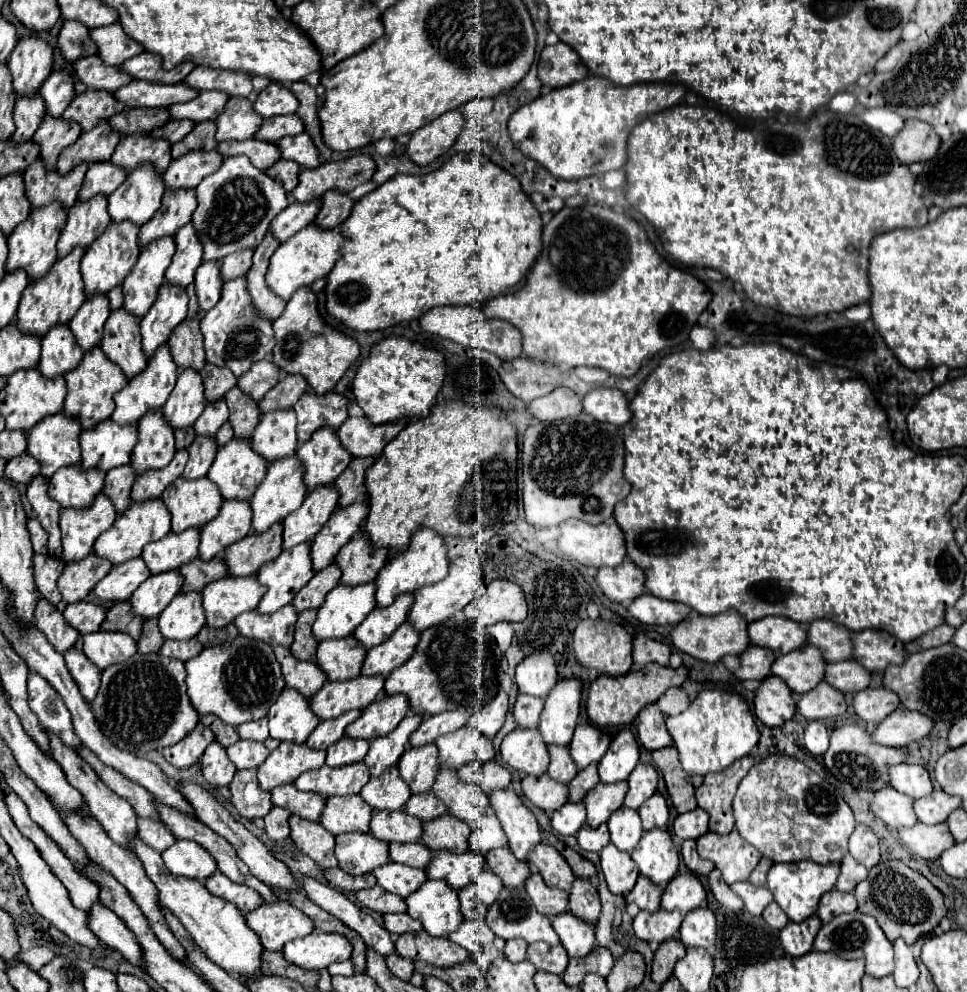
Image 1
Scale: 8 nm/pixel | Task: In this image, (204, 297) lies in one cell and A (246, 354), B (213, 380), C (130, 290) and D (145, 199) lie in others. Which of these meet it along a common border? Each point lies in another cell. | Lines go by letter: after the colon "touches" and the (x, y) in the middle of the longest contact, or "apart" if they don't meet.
A: touches (217, 300)
B: apart
C: apart
D: apart

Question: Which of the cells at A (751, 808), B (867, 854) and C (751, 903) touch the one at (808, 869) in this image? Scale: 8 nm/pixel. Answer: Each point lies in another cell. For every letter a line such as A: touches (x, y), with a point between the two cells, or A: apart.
A: touches (808, 860)
B: apart
C: touches (770, 891)

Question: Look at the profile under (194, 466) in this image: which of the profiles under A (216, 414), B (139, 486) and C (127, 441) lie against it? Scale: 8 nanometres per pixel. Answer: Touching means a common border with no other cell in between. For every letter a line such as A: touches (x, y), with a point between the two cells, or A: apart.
A: touches (205, 436)
B: touches (186, 463)
C: apart

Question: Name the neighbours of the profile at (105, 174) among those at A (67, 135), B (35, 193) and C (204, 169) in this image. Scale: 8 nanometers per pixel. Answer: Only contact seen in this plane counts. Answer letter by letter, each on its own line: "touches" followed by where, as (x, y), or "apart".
A: apart
B: touches (82, 182)
C: apart

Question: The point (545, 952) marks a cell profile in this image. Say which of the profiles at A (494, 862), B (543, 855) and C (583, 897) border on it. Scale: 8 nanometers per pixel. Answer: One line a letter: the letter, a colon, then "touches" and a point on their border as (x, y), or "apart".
A: apart
B: apart
C: apart

